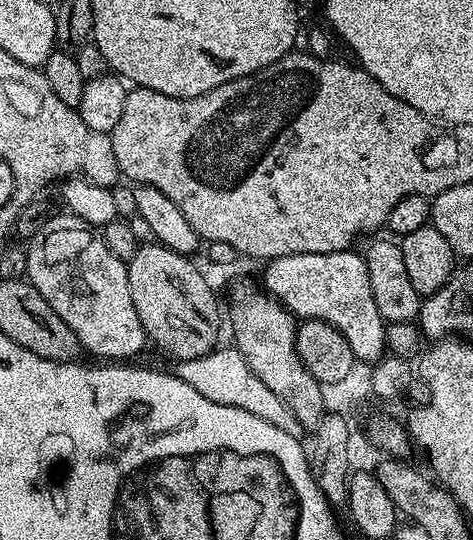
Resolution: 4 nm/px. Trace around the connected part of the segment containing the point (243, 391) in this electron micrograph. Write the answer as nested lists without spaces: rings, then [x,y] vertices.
[[[215,348],[210,353],[200,356],[196,360],[184,360],[183,362],[175,361],[172,366],[172,373],[184,384],[192,384],[200,396],[212,400],[216,404],[224,404],[232,408],[244,408],[244,412],[252,412],[252,416],[260,416],[260,420],[268,420],[268,424],[276,424],[280,432],[288,432],[288,436],[301,439],[304,433],[304,427],[300,420],[293,415],[292,411],[286,406],[283,400],[248,368],[244,356],[236,348],[222,350]]]

